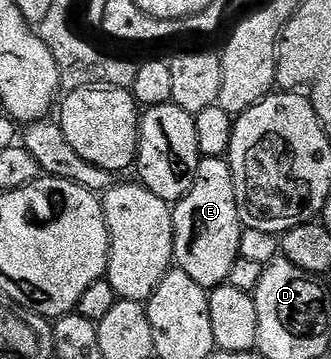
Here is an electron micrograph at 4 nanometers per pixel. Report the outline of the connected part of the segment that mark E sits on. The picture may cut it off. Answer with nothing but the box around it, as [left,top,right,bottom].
[173,157,264,294]

